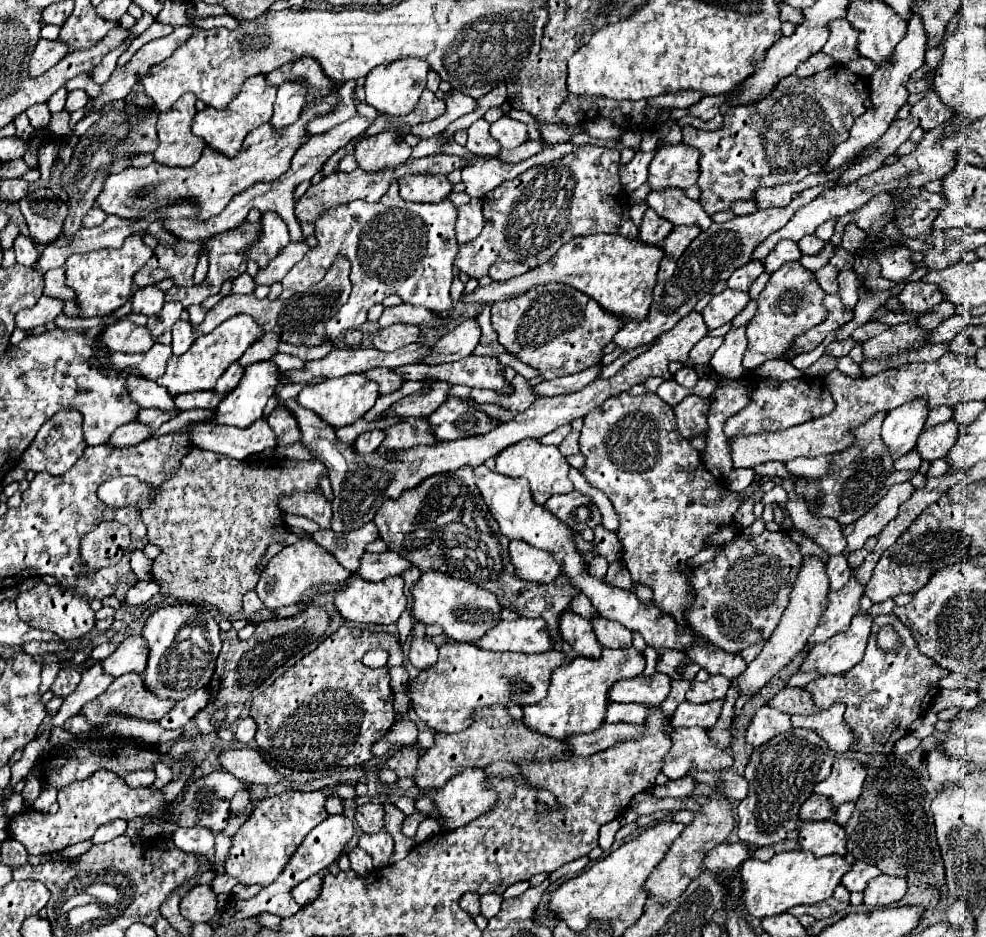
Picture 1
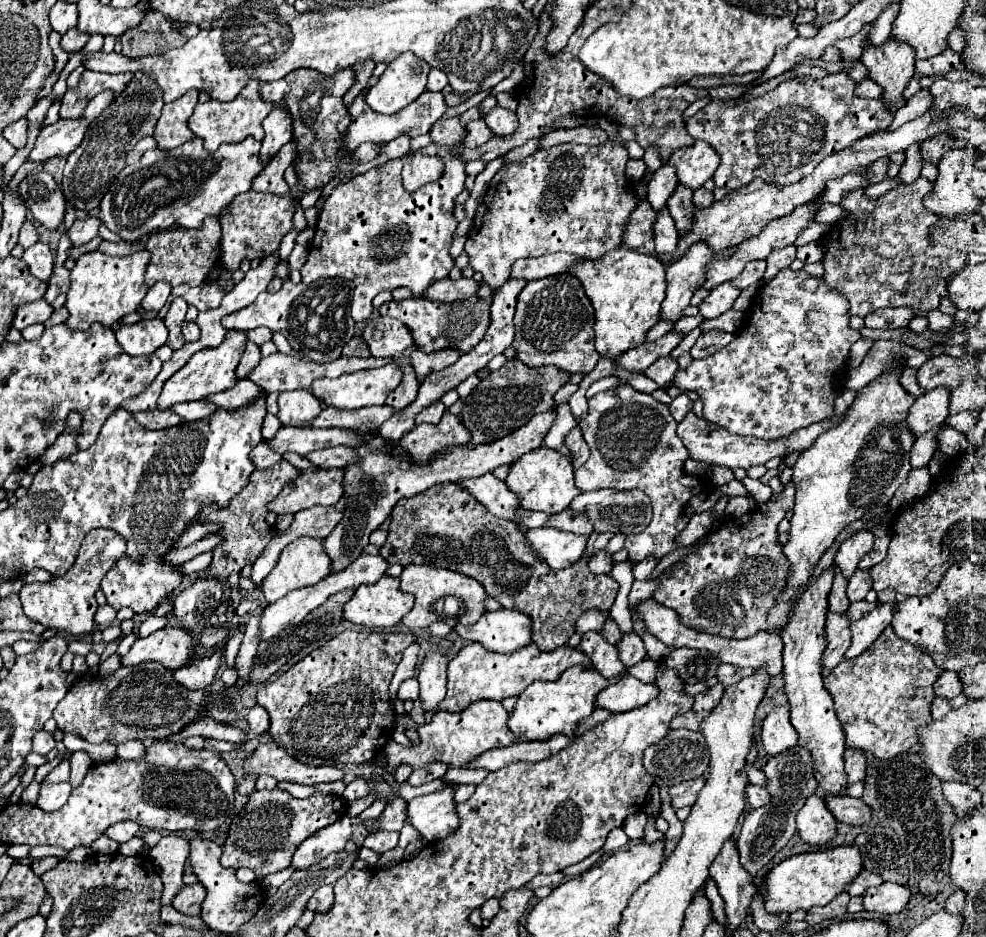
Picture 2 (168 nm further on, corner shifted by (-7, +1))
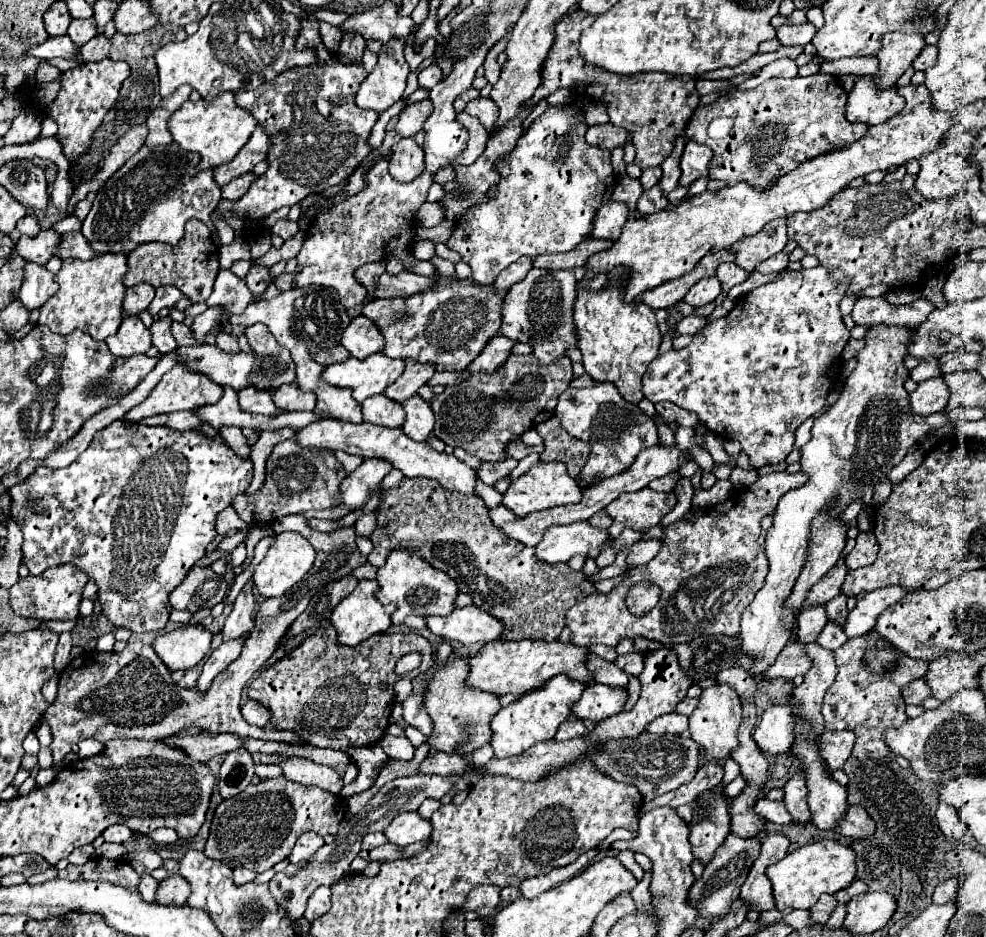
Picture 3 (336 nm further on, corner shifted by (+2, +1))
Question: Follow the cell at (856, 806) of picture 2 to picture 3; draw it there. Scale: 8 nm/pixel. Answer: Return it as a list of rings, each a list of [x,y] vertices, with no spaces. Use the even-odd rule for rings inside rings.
[[[851,805],[837,825],[837,833],[849,839],[869,839],[875,835],[875,821],[861,805]]]

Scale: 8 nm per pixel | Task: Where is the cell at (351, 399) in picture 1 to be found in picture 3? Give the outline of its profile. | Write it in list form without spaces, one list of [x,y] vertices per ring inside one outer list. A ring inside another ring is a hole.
[[[375,353],[363,361],[349,357],[343,363],[329,365],[323,369],[321,379],[335,387],[349,387],[353,399],[363,403],[367,397],[373,397],[389,387],[403,373],[403,369],[403,359],[391,359],[385,353]]]

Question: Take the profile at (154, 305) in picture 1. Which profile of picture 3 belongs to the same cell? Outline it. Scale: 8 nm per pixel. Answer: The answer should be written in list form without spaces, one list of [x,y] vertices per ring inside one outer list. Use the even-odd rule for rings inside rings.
[[[135,285],[131,289],[127,289],[125,299],[123,299],[123,311],[127,315],[139,315],[141,311],[145,311],[149,307],[149,303],[155,297],[155,289],[151,285]]]

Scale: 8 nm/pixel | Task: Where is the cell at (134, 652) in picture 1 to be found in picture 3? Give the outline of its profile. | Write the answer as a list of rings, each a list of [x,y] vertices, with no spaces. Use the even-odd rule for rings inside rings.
[[[201,625],[177,627],[171,633],[157,635],[153,641],[153,649],[157,649],[169,671],[195,667],[209,653],[209,647],[211,633]]]

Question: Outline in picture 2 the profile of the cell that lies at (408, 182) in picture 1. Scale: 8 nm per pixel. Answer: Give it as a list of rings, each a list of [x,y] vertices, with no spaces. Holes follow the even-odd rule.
[[[414,151],[412,155],[404,157],[402,179],[408,191],[434,183],[442,175],[444,175],[444,161],[440,157],[428,157],[426,153],[420,153],[420,151]]]

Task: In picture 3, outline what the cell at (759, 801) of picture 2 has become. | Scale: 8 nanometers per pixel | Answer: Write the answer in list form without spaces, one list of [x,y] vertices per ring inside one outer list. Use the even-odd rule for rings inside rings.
[[[759,799],[757,801],[757,813],[761,813],[763,817],[767,817],[767,821],[777,823],[777,825],[789,825],[795,823],[795,819],[789,815],[789,811],[785,809],[783,801],[769,801],[769,799]]]

